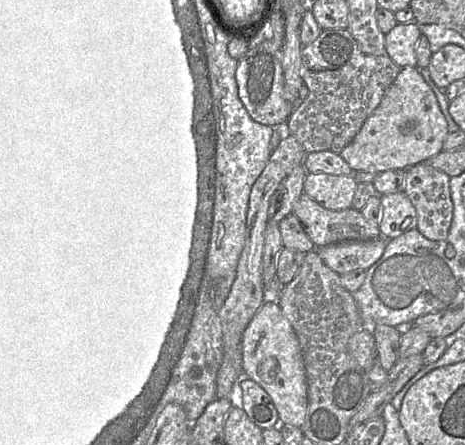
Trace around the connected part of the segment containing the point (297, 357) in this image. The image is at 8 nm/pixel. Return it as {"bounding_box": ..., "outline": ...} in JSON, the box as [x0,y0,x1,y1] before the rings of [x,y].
{"bounding_box":[242,300,307,428],"outline":[[[266,300],[247,325],[242,338],[243,377],[260,385],[270,396],[281,424],[300,428],[307,406],[307,383],[298,338],[276,300]]]}

